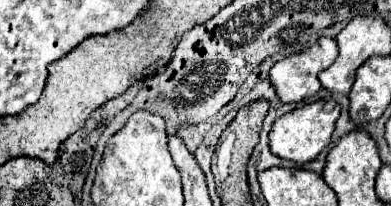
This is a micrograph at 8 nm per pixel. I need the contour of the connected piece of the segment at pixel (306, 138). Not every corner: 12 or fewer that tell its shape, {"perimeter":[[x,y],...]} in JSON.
{"perimeter":[[320,99],[278,117],[274,155],[304,165],[328,147],[340,105]]}

